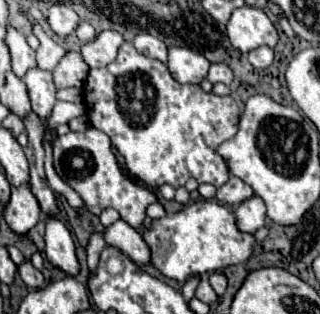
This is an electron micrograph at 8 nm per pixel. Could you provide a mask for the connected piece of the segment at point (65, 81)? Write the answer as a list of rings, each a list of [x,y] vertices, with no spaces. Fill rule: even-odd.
[[[68,50],[66,56],[58,62],[54,68],[54,86],[60,88],[82,88],[86,82],[90,66],[82,60],[82,54],[78,50]]]

